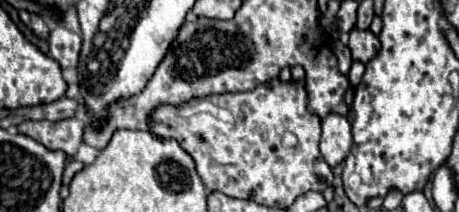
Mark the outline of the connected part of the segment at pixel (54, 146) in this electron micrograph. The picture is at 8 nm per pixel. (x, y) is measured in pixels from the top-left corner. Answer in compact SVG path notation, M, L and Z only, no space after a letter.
M67 118L59 122L23 122L17 126L19 134L31 136L33 140L41 142L47 150L61 150L69 158L73 158L79 150L79 144L83 140L85 122L81 118Z

